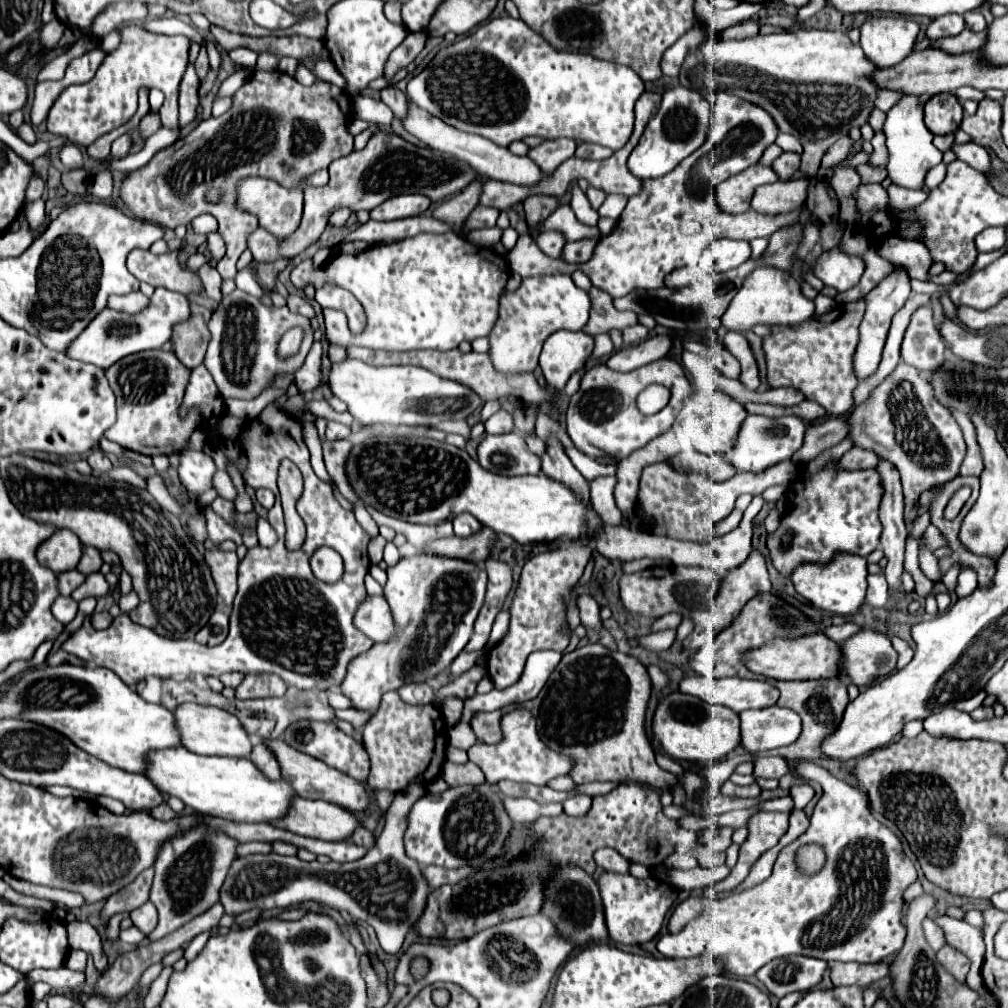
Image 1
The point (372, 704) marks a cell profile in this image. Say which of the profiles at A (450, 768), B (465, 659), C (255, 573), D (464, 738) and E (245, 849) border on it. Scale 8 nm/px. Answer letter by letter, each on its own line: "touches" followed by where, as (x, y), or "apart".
A: apart
B: touches (453, 659)
C: touches (353, 658)
D: apart
E: apart

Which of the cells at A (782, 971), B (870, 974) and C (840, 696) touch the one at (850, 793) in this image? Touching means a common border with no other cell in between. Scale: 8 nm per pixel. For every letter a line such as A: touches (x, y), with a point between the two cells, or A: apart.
A: touches (789, 955)
B: touches (857, 961)
C: touches (808, 759)

